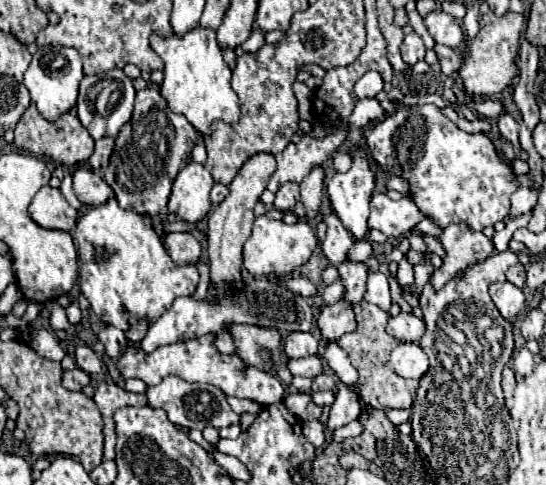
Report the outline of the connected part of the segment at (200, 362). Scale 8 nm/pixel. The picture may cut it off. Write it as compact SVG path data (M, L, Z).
M204 335L200 339L190 339L182 343L172 343L156 349L154 353L144 353L140 347L128 347L118 359L118 371L124 379L142 379L148 387L158 385L166 375L182 377L184 381L198 381L198 383L212 383L222 389L226 395L242 397L258 401L260 405L272 405L282 401L284 389L282 383L256 367L246 367L242 359L236 355L222 355L214 345L214 335Z

